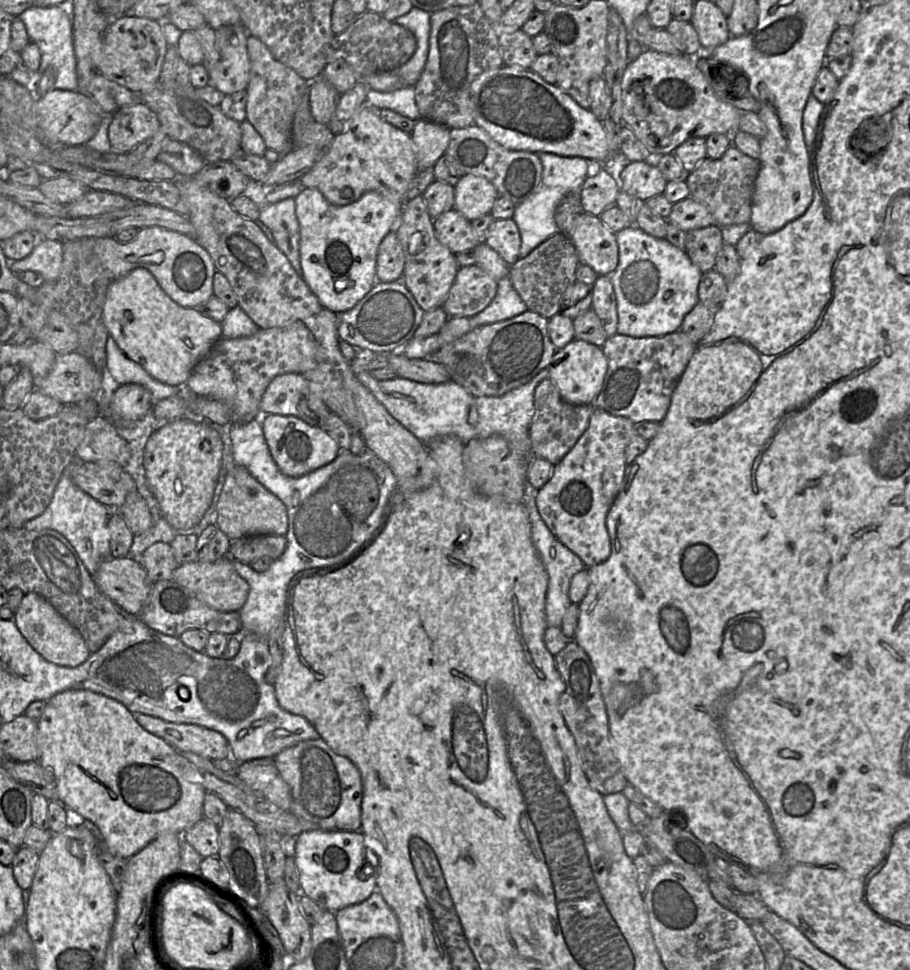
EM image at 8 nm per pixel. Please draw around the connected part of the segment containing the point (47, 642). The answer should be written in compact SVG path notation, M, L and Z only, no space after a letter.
M36 593L24 594L13 620L33 649L50 663L73 668L84 663L91 654L80 632Z

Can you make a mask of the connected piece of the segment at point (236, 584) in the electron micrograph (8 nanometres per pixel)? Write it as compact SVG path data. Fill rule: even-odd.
M229 555L215 562L197 560L179 565L173 572L172 580L187 588L201 602L222 612L238 612L249 594L247 581L237 573Z

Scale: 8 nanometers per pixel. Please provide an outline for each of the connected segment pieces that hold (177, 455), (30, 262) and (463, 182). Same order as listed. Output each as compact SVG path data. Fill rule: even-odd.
M177 419L161 426L149 437L143 462L146 478L171 527L189 529L202 520L213 500L222 457L221 436L210 422Z
M38 238L31 254L24 259L11 261L10 269L14 274L36 272L44 278L45 282L56 282L61 271L63 242Z
M463 175L454 186L454 208L468 220L489 214L499 197L496 187L480 175Z

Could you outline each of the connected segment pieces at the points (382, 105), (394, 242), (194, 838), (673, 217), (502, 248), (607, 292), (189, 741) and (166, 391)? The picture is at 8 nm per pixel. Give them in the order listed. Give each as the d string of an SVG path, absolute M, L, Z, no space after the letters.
M367 86L368 106L376 111L390 109L412 120L418 120L420 114L415 101L415 86L405 86L392 92L378 92Z
M389 231L381 241L376 262L376 281L393 282L402 280L405 255L396 231Z
M204 817L187 829L183 833L182 838L187 841L202 858L218 855L219 827Z
M690 196L675 203L666 219L685 232L714 224L714 218L707 207Z
M512 218L495 220L485 236L485 242L508 265L512 265L520 259L521 234Z
M599 275L592 285L591 309L598 315L608 337L617 333L618 313L616 294L610 275Z
M142 713L133 715L140 726L165 740L176 751L190 751L211 761L231 756L228 741L217 731L195 724L172 723Z
M109 335L106 343L106 376L109 385L139 384L151 393L151 408L159 401L175 396L183 386L170 386L151 377L138 363L129 359Z

